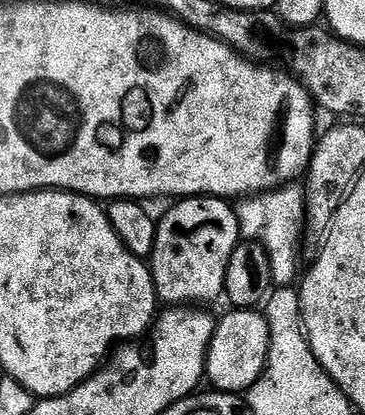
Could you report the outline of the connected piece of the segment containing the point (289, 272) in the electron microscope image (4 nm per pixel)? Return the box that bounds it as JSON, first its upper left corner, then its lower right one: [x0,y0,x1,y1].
[237,184,306,288]

